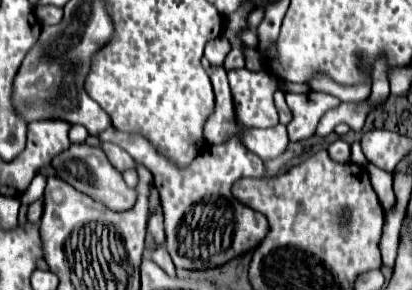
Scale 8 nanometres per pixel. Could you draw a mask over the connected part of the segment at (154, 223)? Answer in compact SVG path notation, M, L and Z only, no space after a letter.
M157 204L157 208L155 208L155 210L151 212L151 216L149 216L147 230L151 232L151 236L153 236L153 240L155 240L157 244L161 244L161 242L165 240L165 232L163 232L163 210L161 210L159 204Z

